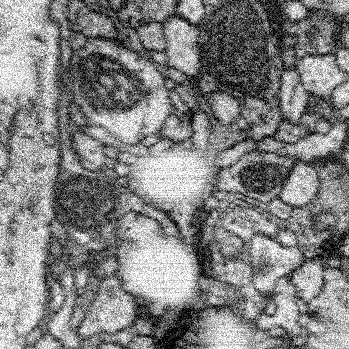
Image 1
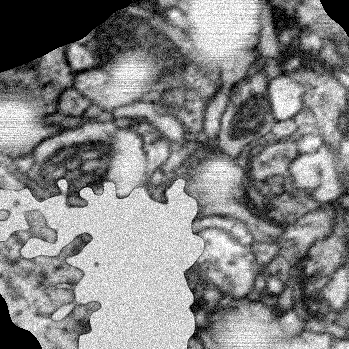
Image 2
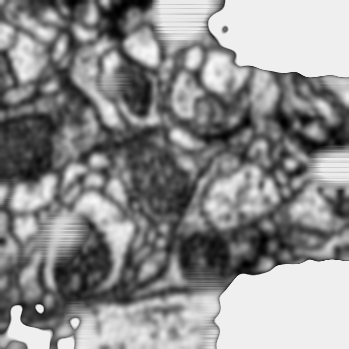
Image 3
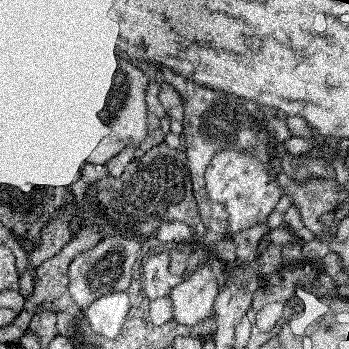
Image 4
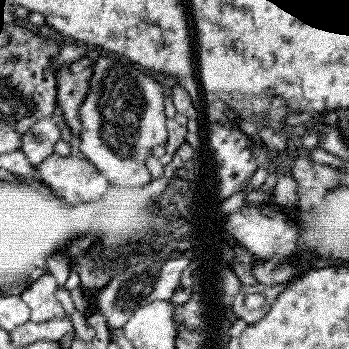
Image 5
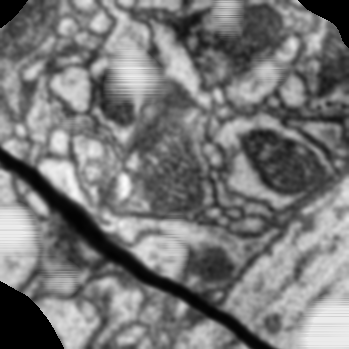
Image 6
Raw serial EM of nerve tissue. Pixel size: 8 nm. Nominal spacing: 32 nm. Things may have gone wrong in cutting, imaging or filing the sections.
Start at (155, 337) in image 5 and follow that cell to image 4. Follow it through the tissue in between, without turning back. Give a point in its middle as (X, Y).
(106, 315)

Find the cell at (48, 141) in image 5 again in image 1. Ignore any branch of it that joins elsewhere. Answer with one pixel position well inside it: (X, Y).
(152, 35)

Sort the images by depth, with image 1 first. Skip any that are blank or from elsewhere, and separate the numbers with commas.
1, 2, 3, 4, 6, 5

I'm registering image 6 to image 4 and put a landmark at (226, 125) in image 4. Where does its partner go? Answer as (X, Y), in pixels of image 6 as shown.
(208, 267)

